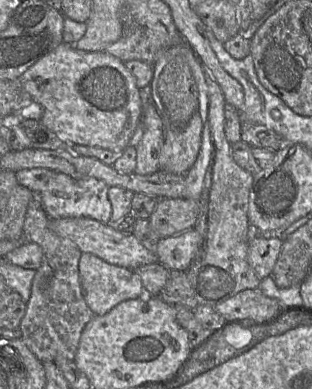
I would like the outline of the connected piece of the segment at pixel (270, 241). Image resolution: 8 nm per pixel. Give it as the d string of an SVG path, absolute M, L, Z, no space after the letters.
M259 234L250 239L248 261L261 279L272 275L283 243L278 235Z

